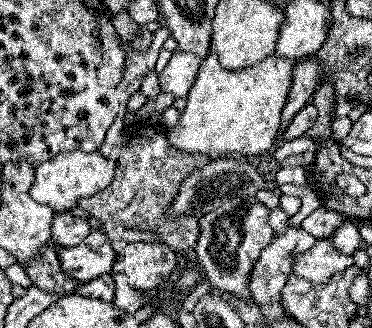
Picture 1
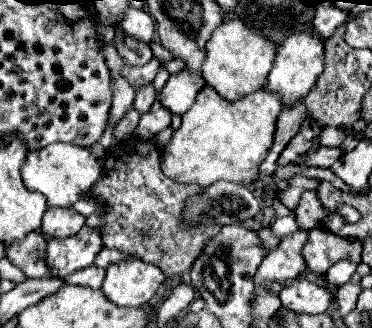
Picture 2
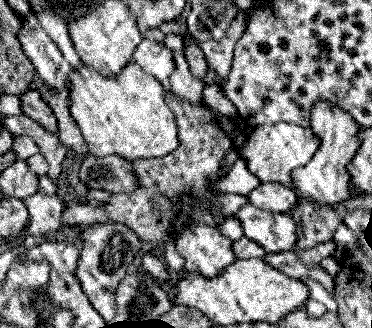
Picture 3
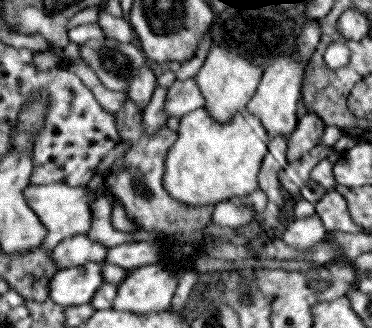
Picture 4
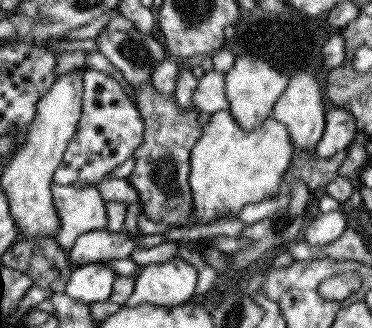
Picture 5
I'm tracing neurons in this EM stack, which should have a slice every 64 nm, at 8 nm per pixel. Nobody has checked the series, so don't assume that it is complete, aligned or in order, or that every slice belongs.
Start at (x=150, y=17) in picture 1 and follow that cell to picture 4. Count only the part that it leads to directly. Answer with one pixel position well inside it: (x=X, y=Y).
(x=115, y=28)

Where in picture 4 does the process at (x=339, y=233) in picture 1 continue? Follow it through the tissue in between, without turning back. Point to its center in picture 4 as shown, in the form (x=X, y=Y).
(x=366, y=263)

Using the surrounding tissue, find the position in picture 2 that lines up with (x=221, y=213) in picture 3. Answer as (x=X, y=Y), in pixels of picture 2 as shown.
(x=114, y=239)

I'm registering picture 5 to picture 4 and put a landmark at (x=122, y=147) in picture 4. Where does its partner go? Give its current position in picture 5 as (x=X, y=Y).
(x=146, y=145)

